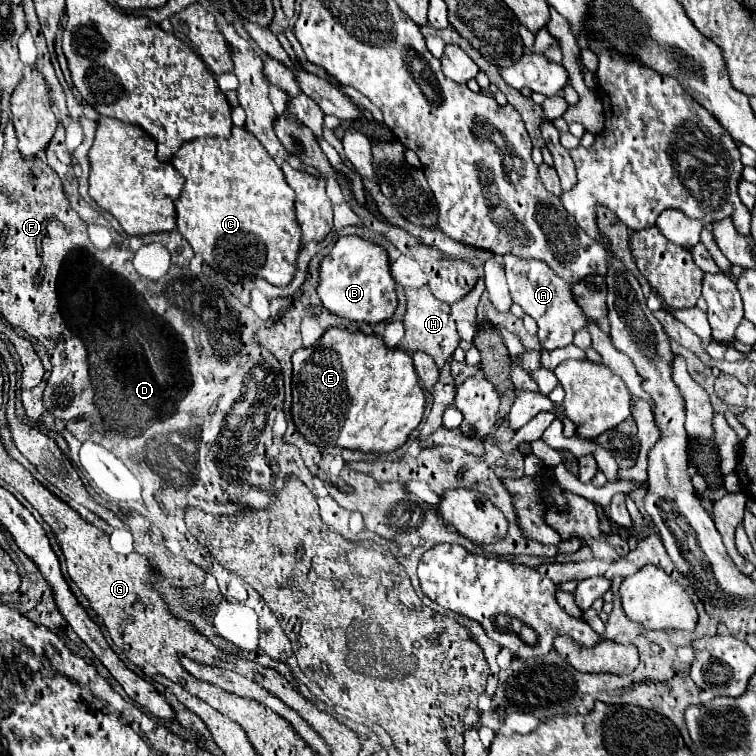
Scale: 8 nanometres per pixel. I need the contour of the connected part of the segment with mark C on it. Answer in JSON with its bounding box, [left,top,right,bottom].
[170,126,300,286]

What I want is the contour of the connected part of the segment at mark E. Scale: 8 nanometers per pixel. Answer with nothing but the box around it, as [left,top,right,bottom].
[292,328,424,452]

